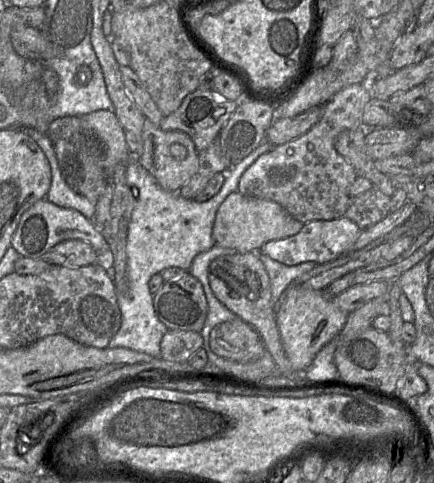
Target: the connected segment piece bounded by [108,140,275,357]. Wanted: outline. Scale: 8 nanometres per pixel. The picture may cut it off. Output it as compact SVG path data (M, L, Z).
M263 141L238 163L231 165L219 192L212 198L198 202L185 199L178 192L161 188L155 177L139 162L139 155L129 156L124 173L125 181L136 202L132 212L126 238L127 291L117 294L121 310L121 326L110 340L109 348L127 348L160 357L160 343L167 327L157 318L153 307L153 295L148 284L150 278L168 267L179 267L188 271L193 259L215 245L212 228L219 206L232 192L237 191L239 180L245 170L262 154L275 146Z

